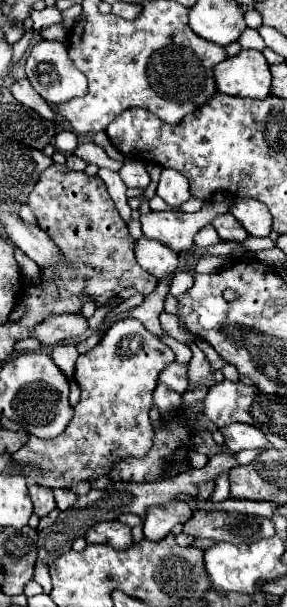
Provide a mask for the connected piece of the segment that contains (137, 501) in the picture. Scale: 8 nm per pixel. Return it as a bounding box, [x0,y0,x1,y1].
[37,455,239,565]

